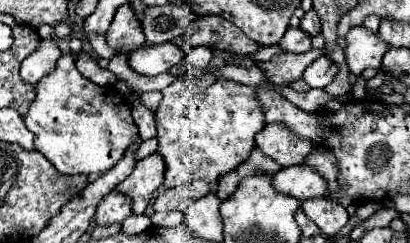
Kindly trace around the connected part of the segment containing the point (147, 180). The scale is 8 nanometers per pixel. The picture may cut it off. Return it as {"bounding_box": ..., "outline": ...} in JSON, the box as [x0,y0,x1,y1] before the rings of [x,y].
{"bounding_box":[117,154,163,214],"outline":[[[151,154],[143,160],[139,160],[133,168],[133,172],[117,184],[117,192],[131,198],[133,214],[145,214],[147,206],[151,204],[153,192],[163,184],[163,160],[159,154]]]}

